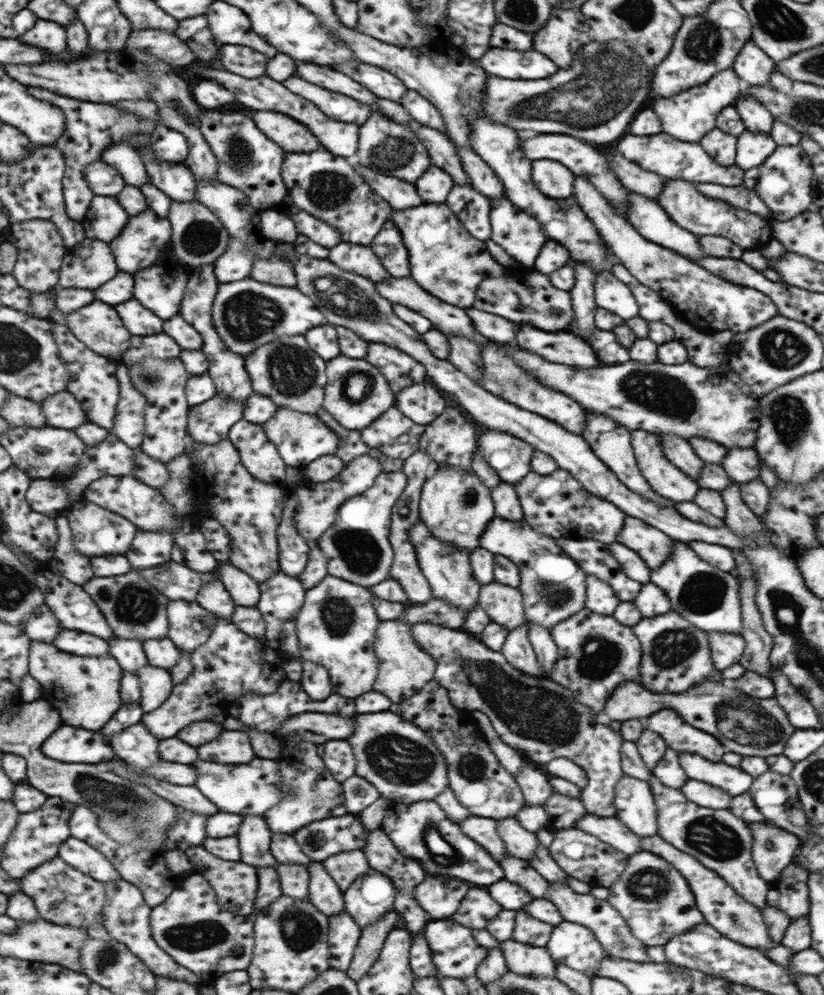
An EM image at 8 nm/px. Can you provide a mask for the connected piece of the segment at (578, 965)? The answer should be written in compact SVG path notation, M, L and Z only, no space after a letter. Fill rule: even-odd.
M566 920L553 928L550 940L545 947L555 961L586 973L592 979L597 975L597 968L601 965L601 960L607 956L605 948L586 926Z

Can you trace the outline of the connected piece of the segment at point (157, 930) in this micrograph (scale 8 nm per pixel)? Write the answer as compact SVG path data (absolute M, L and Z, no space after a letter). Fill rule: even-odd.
M199 874L181 880L181 885L162 904L151 909L149 925L152 939L164 952L180 966L206 979L235 970L246 971L254 956L253 917L236 916L224 909L210 881Z

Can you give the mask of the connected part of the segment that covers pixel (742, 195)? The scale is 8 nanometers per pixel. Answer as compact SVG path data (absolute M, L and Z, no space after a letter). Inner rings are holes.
M696 183L696 189L708 198L724 200L738 209L758 214L758 216L768 216L770 214L768 206L762 202L762 199L758 197L758 192L753 189L748 190L742 186L726 187L711 183Z

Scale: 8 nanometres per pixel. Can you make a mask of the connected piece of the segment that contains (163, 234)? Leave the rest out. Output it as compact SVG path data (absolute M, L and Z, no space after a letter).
M150 209L140 212L138 216L129 216L128 221L122 232L109 243L109 248L112 249L119 270L133 275L138 269L149 267L161 257L163 250L171 241L173 231L167 218L154 214Z

